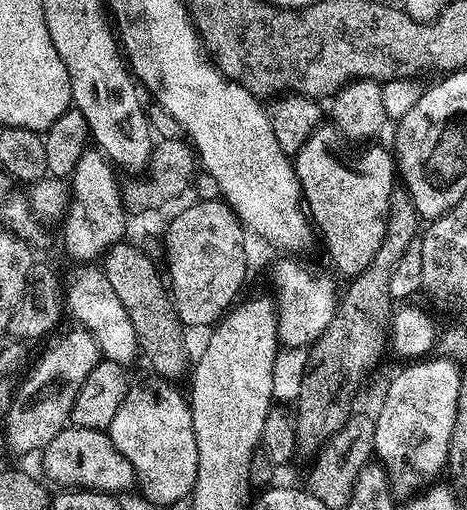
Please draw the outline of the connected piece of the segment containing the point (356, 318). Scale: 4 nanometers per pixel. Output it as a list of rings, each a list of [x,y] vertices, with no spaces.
[[[396,187],[390,196],[384,243],[380,243],[372,263],[368,263],[368,267],[364,267],[364,271],[360,271],[360,275],[349,278],[347,285],[350,286],[346,290],[344,288],[341,290],[338,309],[334,312],[332,323],[328,323],[324,335],[320,335],[320,339],[316,339],[313,345],[309,346],[308,364],[296,400],[298,413],[293,414],[296,443],[303,454],[305,452],[311,453],[311,455],[317,454],[340,431],[340,427],[344,427],[344,423],[348,423],[348,419],[356,409],[354,396],[361,391],[366,376],[377,367],[378,360],[385,355],[386,349],[388,353],[390,322],[392,320],[392,308],[390,309],[392,298],[388,286],[392,279],[392,270],[399,265],[400,258],[404,256],[404,250],[407,249],[408,243],[412,243],[419,236],[420,225],[418,229],[418,224],[420,224],[418,212],[414,204],[410,202],[405,188]]]

